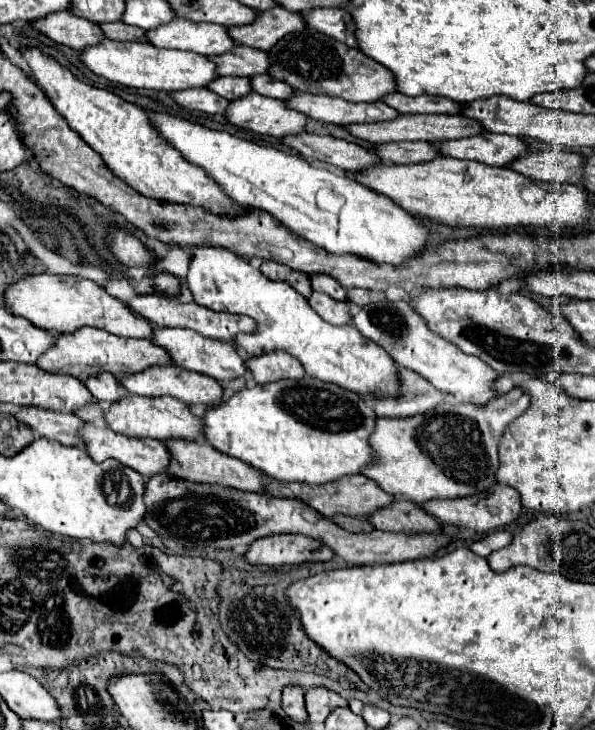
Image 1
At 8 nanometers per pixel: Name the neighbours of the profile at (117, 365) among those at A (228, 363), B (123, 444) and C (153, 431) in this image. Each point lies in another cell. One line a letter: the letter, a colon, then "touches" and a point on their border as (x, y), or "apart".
A: touches (163, 349)
B: apart
C: apart

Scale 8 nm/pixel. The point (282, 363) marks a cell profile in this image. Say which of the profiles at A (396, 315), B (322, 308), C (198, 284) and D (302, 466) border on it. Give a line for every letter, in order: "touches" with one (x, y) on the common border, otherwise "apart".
A: apart
B: apart
C: touches (284, 352)
D: touches (278, 380)

